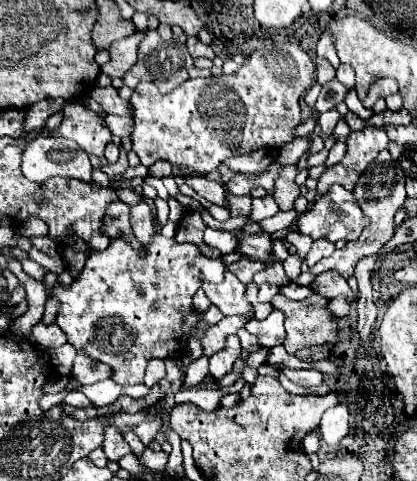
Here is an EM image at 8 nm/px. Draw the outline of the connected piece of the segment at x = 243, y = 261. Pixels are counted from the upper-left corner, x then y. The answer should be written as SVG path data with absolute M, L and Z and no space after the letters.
M241 257L239 261L235 261L235 263L231 263L229 265L229 271L237 277L237 279L241 279L241 283L251 283L253 281L253 273L257 273L257 271L261 271L265 267L265 263L255 263L253 259L247 259L247 257Z

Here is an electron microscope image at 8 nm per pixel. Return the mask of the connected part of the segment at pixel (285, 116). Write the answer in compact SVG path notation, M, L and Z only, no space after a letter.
M283 43L271 49L253 51L235 75L187 79L171 93L159 93L153 83L139 83L131 95L135 121L135 129L131 133L133 151L139 155L141 165L145 167L151 167L159 159L165 159L183 173L207 175L233 155L245 155L261 147L277 149L293 139L293 131L301 123L299 99L313 87L315 81L315 63L311 57L299 45Z

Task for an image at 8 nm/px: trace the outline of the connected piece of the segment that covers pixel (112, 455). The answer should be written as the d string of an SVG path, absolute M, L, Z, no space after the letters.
M107 427L105 441L103 441L103 451L109 457L109 461L119 461L121 457L131 453L131 447L125 443L121 431L115 431L115 427Z

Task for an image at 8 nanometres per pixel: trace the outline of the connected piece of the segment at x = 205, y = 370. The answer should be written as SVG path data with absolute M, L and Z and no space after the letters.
M202 355L196 361L193 361L187 370L184 384L180 390L185 390L188 388L196 388L201 384L206 375L209 373L209 358Z

